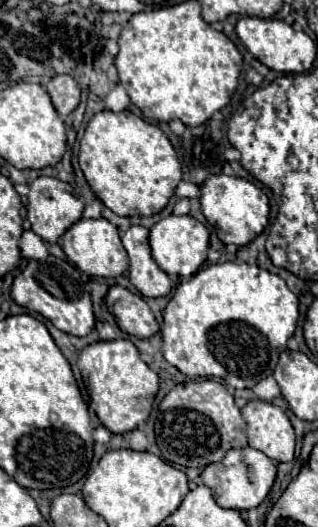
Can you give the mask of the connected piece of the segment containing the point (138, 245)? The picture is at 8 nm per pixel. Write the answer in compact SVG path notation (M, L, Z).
M135 225L135 227L129 227L123 235L121 235L121 241L129 253L129 279L131 283L137 287L137 291L143 295L143 297L165 297L169 291L171 291L171 281L169 281L169 275L165 271L161 271L157 267L157 263L153 261L151 257L151 249L149 249L149 241L147 241L147 235L149 231L141 225Z

